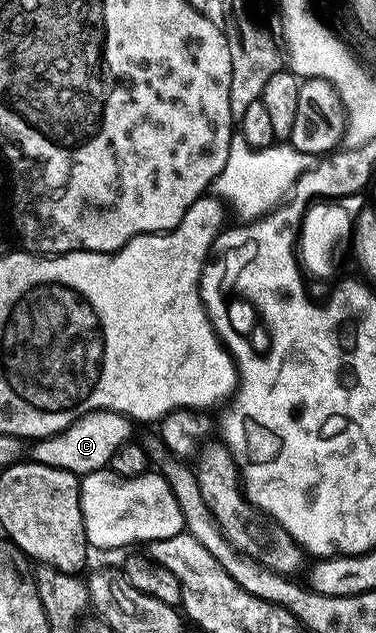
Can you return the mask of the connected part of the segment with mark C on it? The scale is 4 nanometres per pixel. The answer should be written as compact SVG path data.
M96 409L80 417L60 433L37 440L30 455L34 461L44 466L58 467L81 477L107 466L110 455L131 438L130 427L131 420L123 414Z

